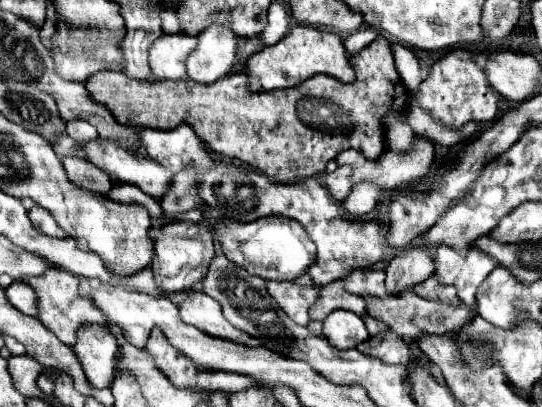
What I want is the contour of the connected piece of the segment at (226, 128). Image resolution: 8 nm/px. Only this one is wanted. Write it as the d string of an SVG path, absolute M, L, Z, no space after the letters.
M380 36L362 52L350 56L350 64L356 74L356 80L352 84L342 84L340 80L332 76L314 76L296 88L256 92L256 94L248 90L248 78L244 72L232 74L228 76L228 80L218 80L218 84L204 86L204 84L196 84L194 80L172 80L172 82L134 80L134 78L128 78L124 72L108 70L108 72L100 72L92 76L86 88L90 96L96 102L104 104L114 114L114 118L124 126L168 130L168 128L176 128L178 124L188 124L216 154L242 160L262 170L268 178L288 184L288 182L300 182L302 178L310 178L324 172L326 162L334 160L344 148L354 148L358 152L364 152L368 160L376 160L380 152L386 150L382 118L388 112L404 112L406 102L410 100L410 94L404 94L408 90L400 82L400 74L396 70L394 56L392 56L392 46L386 38Z

